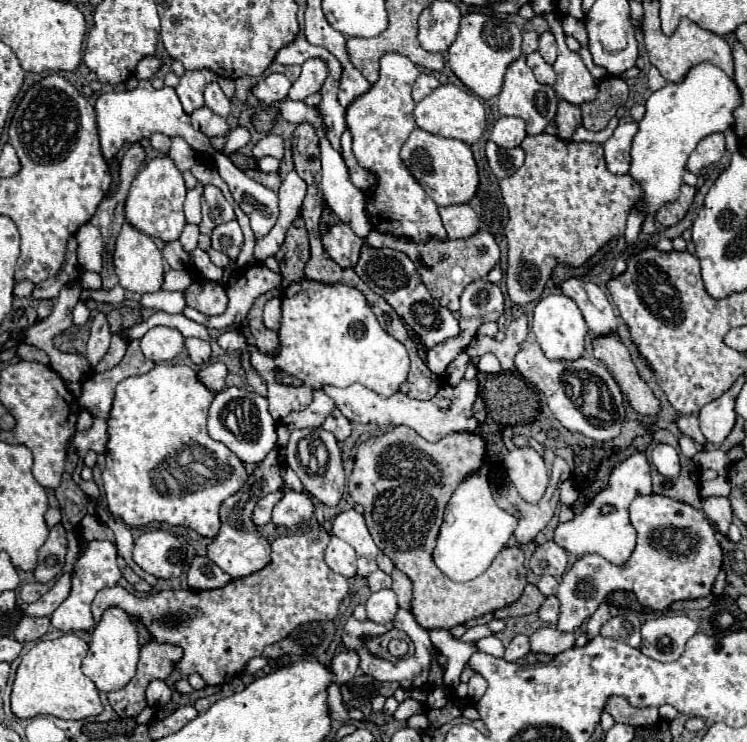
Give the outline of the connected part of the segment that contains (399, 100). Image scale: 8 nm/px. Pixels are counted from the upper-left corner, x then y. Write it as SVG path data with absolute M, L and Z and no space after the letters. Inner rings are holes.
M383 55L379 81L347 107L347 127L353 135L353 155L357 157L359 165L377 175L377 187L369 195L367 203L373 227L379 231L389 231L393 235L405 235L421 243L431 237L447 239L447 233L441 225L437 205L423 191L417 179L413 179L413 175L407 171L399 157L401 145L417 127L413 117L415 101L411 99L411 87L417 77L417 67L405 55Z

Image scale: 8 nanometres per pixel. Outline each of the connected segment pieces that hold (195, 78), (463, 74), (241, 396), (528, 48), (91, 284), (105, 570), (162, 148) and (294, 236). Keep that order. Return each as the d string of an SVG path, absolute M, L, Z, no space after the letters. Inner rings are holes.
M209 69L185 71L185 75L181 77L175 91L187 113L191 113L203 105L203 91L205 91L207 83L211 83L211 81L217 81L217 73L213 73Z
M467 13L461 19L461 29L455 43L447 51L447 61L453 73L483 99L491 99L501 91L505 69L513 59L521 55L521 31L515 23L483 13Z
M227 387L219 393L215 393L215 399L209 407L207 429L215 441L221 441L225 447L229 447L243 463L261 463L265 459L265 455L275 447L275 441L277 441L275 421L267 411L267 399L257 395L255 391L247 391L247 389L239 389L239 387ZM227 413L237 415L237 421L239 421L237 437L223 427L223 419Z
M535 31L523 33L523 55L529 55L529 53L537 51L537 39L539 39L539 35Z
M85 271L81 275L81 287L85 287L85 289L101 289L101 277L99 277L99 273Z
M105 540L91 541L87 549L81 553L79 561L75 563L73 575L71 575L71 593L69 597L57 607L57 611L51 615L51 625L61 631L89 631L95 627L95 621L91 617L91 601L103 587L111 587L119 581L121 571L117 566L117 549L113 543Z
M155 133L151 135L151 147L159 153L169 153L169 147L171 147L171 139L163 133Z
M301 215L287 229L287 237L285 237L281 249L275 253L275 259L281 265L283 287L305 277L303 267L309 259L309 237L307 237L305 221Z

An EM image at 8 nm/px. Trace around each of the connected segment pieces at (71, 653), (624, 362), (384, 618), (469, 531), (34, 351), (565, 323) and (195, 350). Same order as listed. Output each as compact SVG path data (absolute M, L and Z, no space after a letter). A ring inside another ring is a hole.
M75 633L53 641L39 641L21 659L11 693L11 709L19 719L53 715L59 719L85 719L103 711L95 683L83 675L81 661L87 655L87 643Z
M607 333L601 337L593 337L591 345L593 345L595 359L599 359L609 369L619 389L627 397L629 405L639 415L655 417L661 411L661 403L653 395L653 391L647 387L647 383L639 377L637 367L631 361L631 355L627 347L623 345L619 333Z
M381 589L377 593L373 593L367 603L367 617L375 623L387 623L395 617L397 613L397 595L391 589Z
M483 467L469 479L465 479L451 495L445 507L445 521L441 525L437 547L433 553L435 565L451 581L471 581L487 571L497 553L507 545L519 519L495 505L489 491L489 467Z
M21 343L17 347L17 357L23 359L23 361L37 361L37 363L43 363L43 365L49 365L49 357L45 355L45 351L33 347L33 345L25 345Z
M547 295L539 299L533 311L533 321L531 321L531 331L541 345L543 353L549 359L579 359L585 349L585 337L587 337L587 325L585 319L573 299L567 295Z
M185 339L185 349L189 353L189 359L197 365L205 365L211 357L211 345L209 341L203 341L203 339Z

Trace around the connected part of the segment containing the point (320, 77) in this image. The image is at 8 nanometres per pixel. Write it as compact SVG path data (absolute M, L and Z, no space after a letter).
M321 57L307 59L303 63L303 71L301 71L299 79L289 89L289 97L295 99L295 97L313 95L315 91L319 91L323 87L327 75L329 75L329 69L327 69L327 61L325 59L321 59Z

